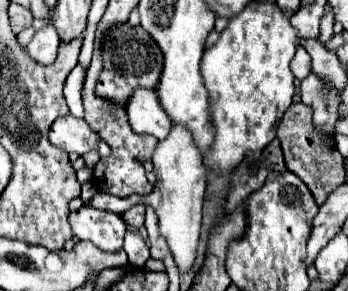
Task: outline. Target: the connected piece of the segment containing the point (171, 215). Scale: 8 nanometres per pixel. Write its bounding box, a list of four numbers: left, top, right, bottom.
[89,127,208,275]

